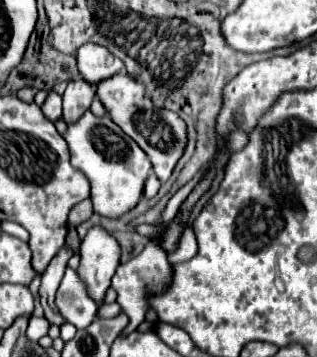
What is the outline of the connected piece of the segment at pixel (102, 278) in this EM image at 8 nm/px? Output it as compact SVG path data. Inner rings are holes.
M92 228L82 240L82 260L76 268L76 274L86 284L88 296L96 306L104 304L106 290L110 288L112 274L120 264L120 246L118 242L102 228Z

